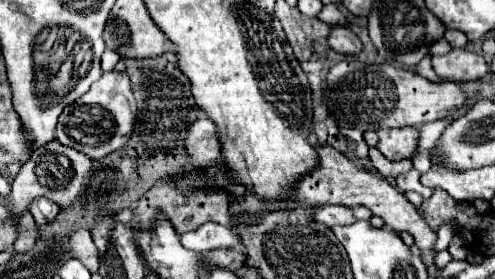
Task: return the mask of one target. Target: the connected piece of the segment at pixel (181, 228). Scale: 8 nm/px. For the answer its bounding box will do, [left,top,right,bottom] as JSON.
[133,182,237,234]

